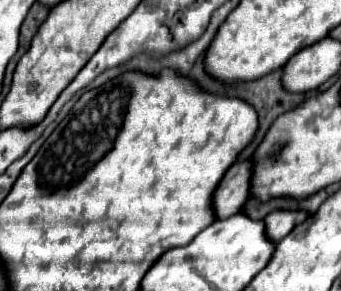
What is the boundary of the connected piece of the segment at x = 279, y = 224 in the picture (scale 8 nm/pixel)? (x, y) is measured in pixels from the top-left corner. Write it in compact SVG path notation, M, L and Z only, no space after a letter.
M276 210L272 214L268 214L266 220L266 236L278 244L288 232L292 232L298 224L302 224L308 218L306 212L284 212L284 210Z

